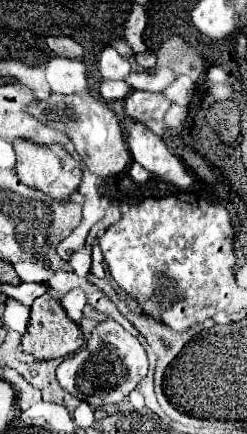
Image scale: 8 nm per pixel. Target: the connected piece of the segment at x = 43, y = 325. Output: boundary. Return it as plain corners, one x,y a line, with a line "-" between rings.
43,295
33,303
29,327
27,327
27,331
21,339
21,349
25,353
35,355
37,359
57,359
57,357
73,355
83,345
85,345
85,341
83,341
81,327
73,319
67,317
67,313
65,313
65,309
61,307
59,301
55,301
49,295

